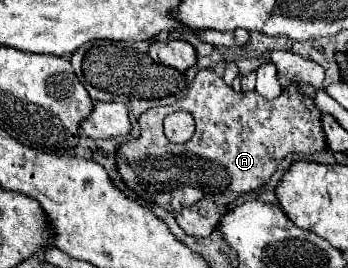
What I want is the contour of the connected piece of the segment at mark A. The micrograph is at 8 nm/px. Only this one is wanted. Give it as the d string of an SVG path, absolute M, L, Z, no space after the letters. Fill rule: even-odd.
M203 69L197 73L185 99L167 107L153 107L145 111L139 117L139 125L139 139L123 143L117 151L119 173L123 181L137 193L137 197L171 211L179 227L193 237L209 237L219 225L221 215L225 215L229 203L243 193L261 189L289 153L319 153L327 145L321 127L321 111L315 107L311 97L297 89L295 83L285 87L279 97L267 101L257 91L235 93L233 87L227 85L213 69ZM179 109L191 111L195 119L195 135L187 141L187 145L173 145L163 133L163 119Z

